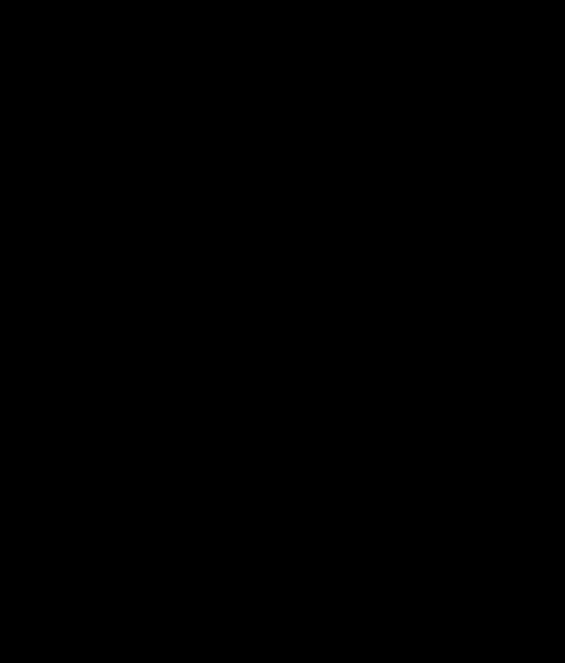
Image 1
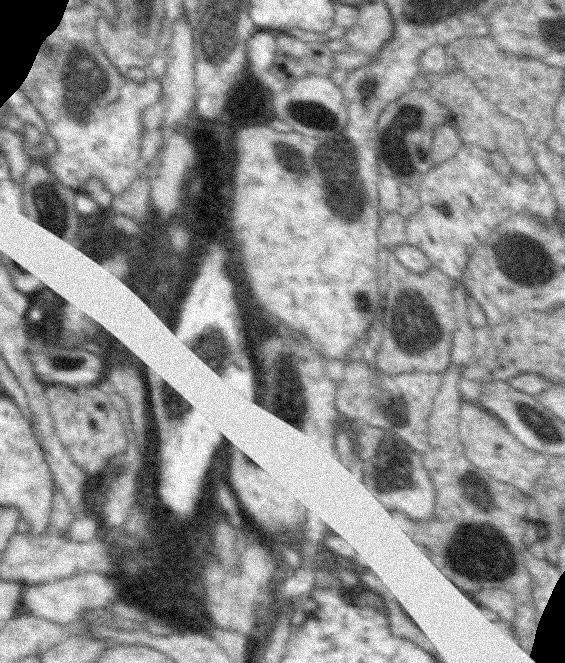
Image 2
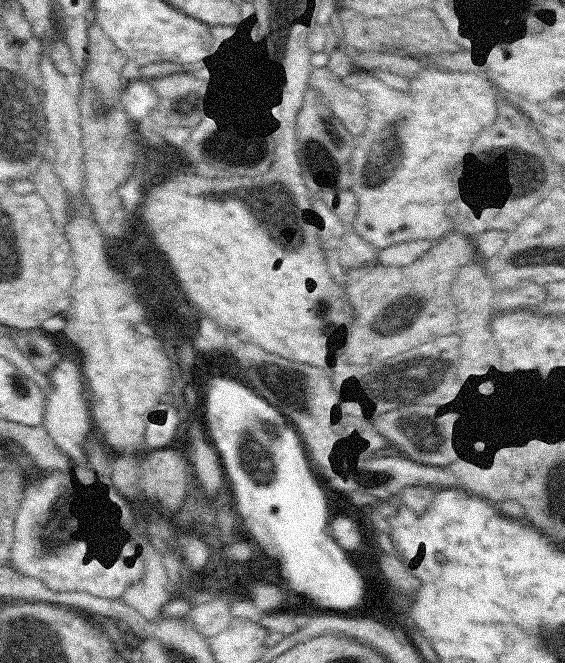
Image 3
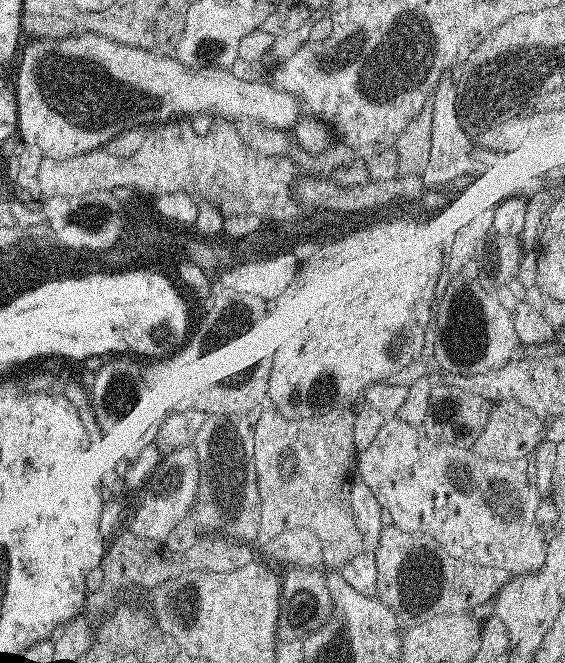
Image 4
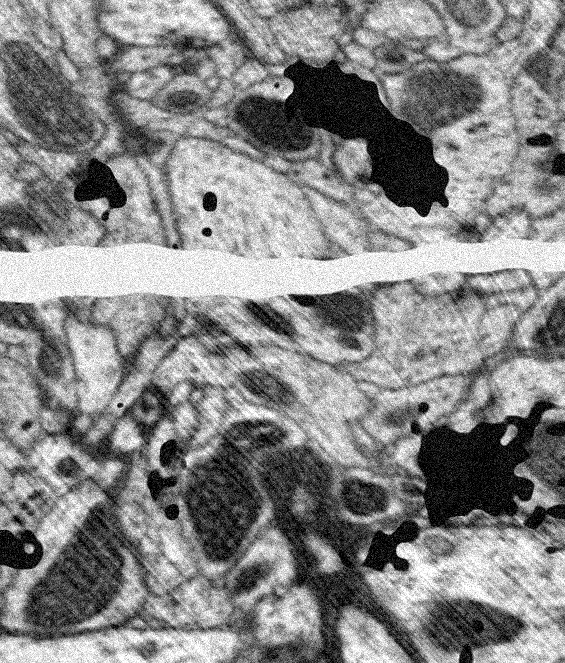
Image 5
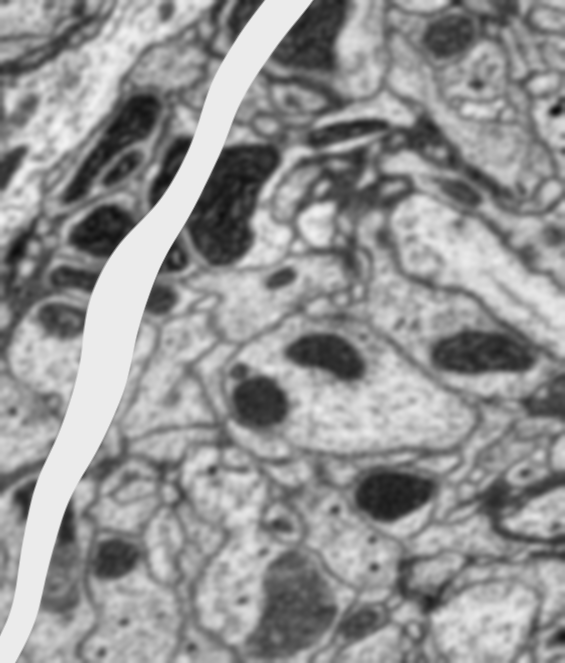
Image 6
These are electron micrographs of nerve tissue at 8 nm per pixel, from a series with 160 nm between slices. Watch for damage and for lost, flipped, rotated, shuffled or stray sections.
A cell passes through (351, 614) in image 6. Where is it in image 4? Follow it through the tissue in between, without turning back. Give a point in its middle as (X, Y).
(546, 450)

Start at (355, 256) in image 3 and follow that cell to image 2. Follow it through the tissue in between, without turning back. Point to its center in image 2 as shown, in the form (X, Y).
(392, 229)

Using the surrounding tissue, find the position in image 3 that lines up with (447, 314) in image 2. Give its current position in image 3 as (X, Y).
(427, 266)

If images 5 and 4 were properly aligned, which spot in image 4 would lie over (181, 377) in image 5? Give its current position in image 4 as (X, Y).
(236, 241)

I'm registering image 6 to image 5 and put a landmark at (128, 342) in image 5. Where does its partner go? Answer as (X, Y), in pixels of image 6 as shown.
(428, 258)

